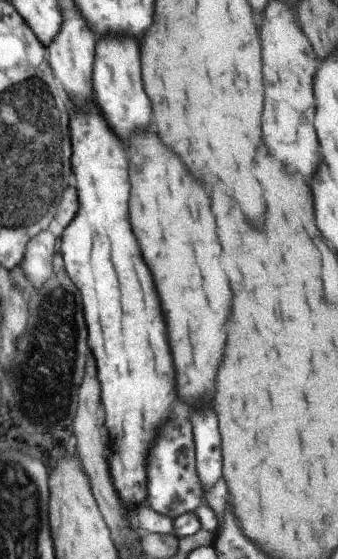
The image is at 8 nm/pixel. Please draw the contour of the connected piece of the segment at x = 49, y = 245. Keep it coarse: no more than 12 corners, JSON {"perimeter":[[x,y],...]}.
{"perimeter":[[51,230],[31,240],[21,266],[34,286],[53,272],[57,238]]}

